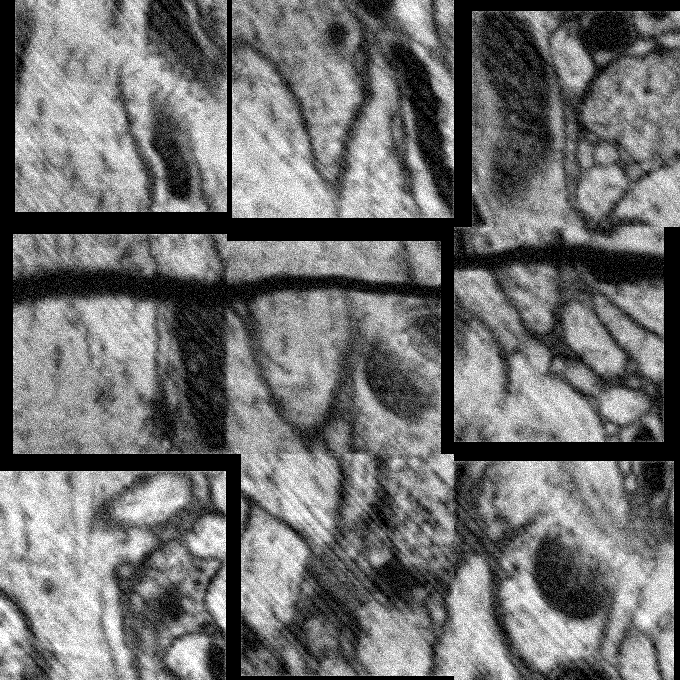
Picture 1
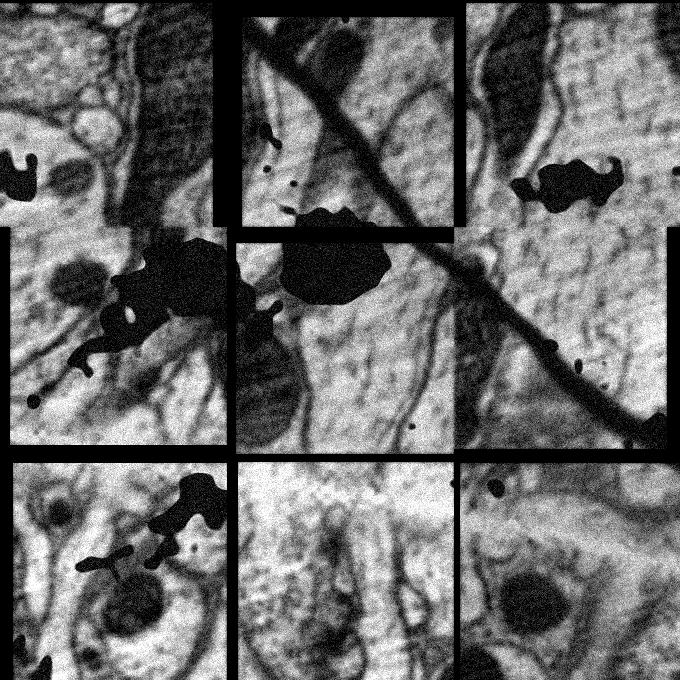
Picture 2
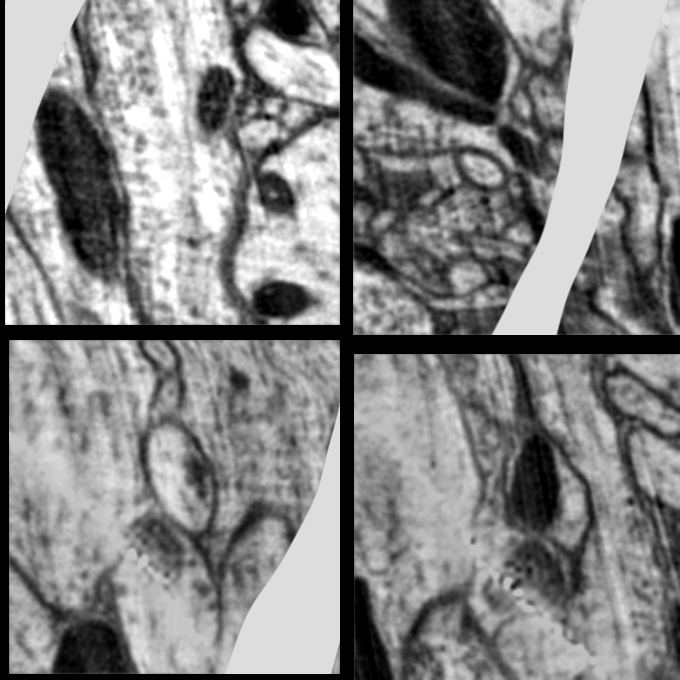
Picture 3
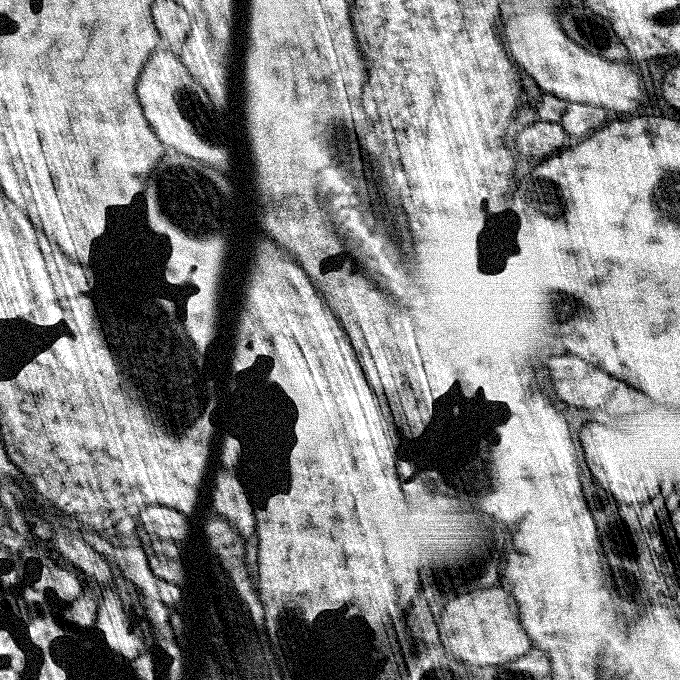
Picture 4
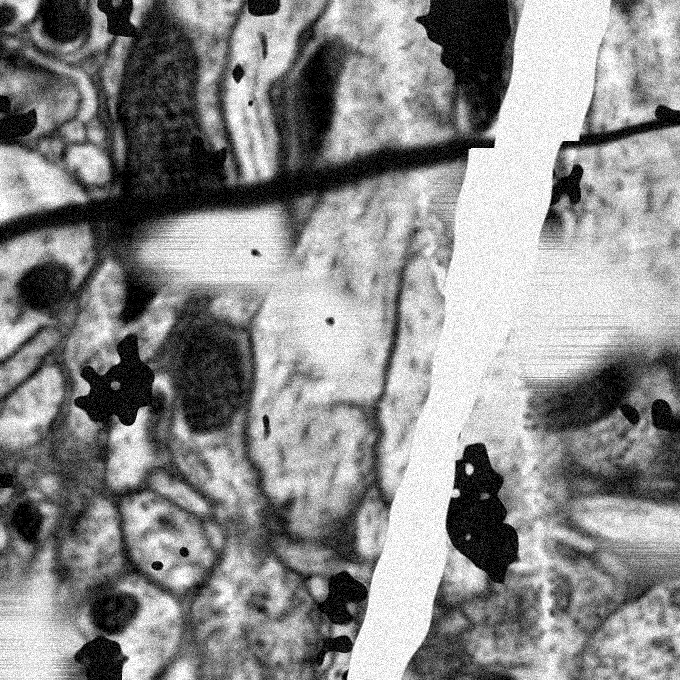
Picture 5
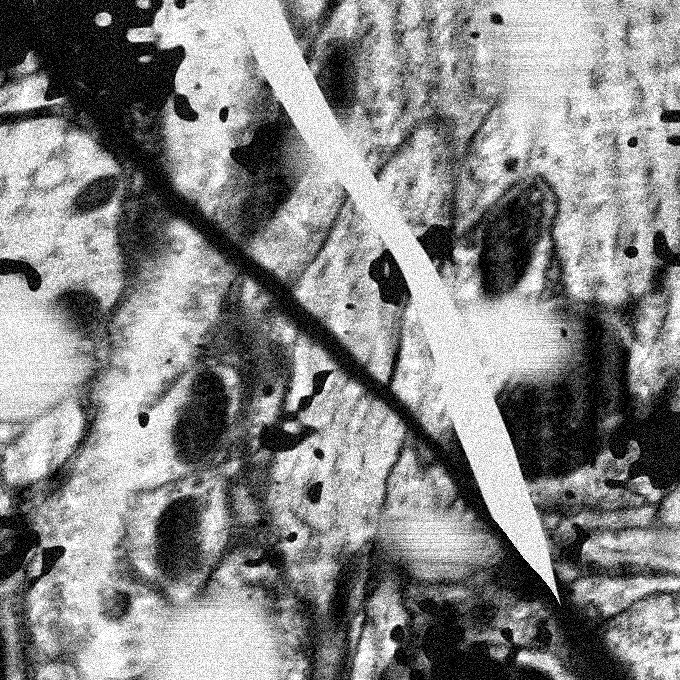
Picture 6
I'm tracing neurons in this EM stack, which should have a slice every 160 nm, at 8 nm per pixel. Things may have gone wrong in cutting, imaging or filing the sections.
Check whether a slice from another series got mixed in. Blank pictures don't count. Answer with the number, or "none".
none

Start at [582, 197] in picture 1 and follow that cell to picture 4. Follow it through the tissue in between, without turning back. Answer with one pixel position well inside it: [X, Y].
[540, 139]

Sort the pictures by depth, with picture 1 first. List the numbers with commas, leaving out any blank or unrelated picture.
1, 2, 5, 6, 3, 4

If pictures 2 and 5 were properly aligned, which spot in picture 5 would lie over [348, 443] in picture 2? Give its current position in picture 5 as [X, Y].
[311, 426]

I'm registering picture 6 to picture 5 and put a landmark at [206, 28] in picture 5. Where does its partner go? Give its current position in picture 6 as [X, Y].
[206, 41]

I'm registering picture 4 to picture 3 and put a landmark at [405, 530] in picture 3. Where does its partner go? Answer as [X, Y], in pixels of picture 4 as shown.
[341, 504]

